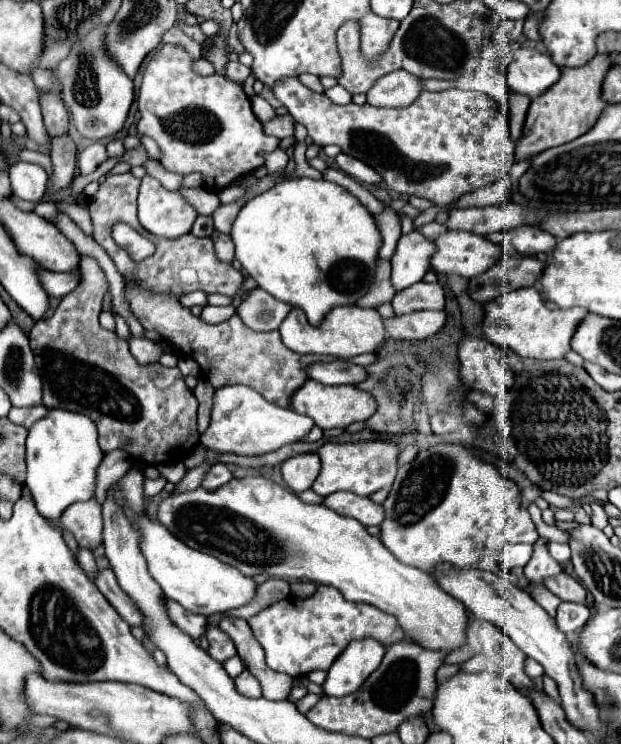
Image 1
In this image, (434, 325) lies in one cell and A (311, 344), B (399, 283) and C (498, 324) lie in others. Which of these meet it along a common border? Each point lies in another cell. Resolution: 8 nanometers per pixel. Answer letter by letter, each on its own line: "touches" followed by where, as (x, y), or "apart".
A: touches (385, 330)
B: apart
C: apart

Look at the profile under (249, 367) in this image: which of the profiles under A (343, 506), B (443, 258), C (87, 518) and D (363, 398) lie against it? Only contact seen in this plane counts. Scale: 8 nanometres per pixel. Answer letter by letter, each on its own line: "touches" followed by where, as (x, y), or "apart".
A: apart
B: apart
C: apart
D: touches (296, 392)

